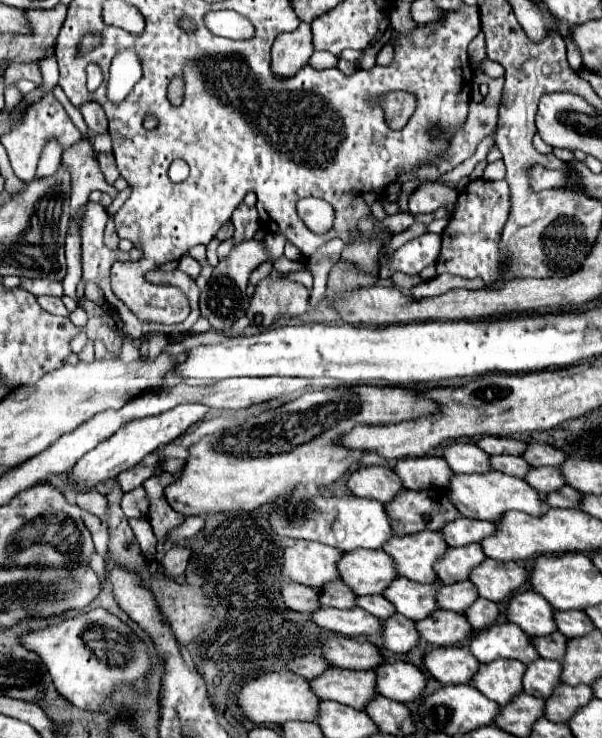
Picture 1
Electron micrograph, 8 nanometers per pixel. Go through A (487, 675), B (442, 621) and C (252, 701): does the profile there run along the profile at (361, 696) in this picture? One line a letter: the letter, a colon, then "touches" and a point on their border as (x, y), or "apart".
A: apart
B: apart
C: touches (314, 690)

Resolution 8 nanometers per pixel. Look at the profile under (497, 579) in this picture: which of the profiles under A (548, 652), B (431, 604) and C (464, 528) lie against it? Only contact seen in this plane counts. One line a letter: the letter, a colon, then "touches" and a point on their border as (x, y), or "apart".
A: apart
B: apart
C: apart

